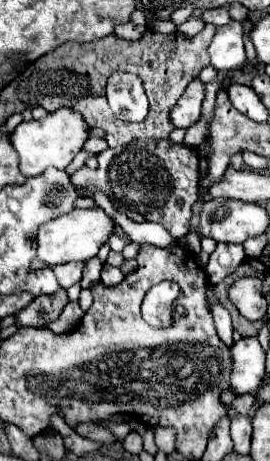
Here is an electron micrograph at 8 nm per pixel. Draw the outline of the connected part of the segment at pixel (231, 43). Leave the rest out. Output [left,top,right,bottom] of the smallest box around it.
[208,22,244,72]

